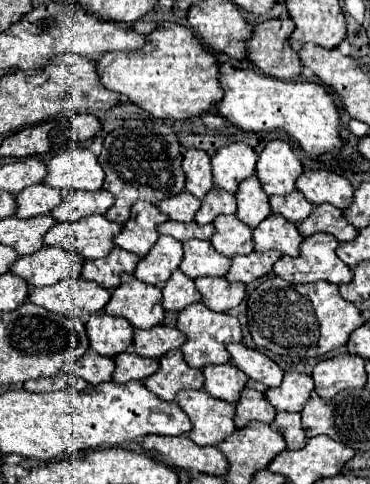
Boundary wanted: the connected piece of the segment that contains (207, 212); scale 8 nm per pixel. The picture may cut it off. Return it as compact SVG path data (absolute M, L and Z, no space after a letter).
M213 187L205 197L203 197L203 203L201 203L201 209L197 211L195 215L195 221L199 225L205 225L205 223L213 223L213 219L221 213L229 215L229 213L235 213L237 211L237 203L235 203L235 195L233 193L227 193L219 187Z

